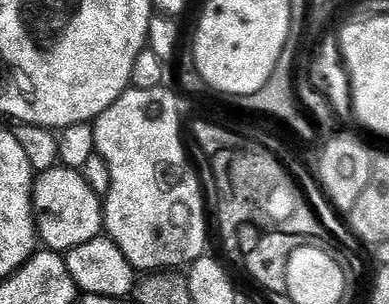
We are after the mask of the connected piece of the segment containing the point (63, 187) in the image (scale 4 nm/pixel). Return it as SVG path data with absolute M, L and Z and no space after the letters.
M58 165L36 176L33 185L33 222L37 224L40 242L48 250L68 253L103 231L103 199L80 170Z

